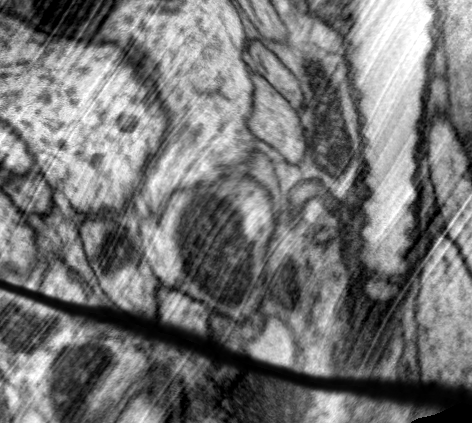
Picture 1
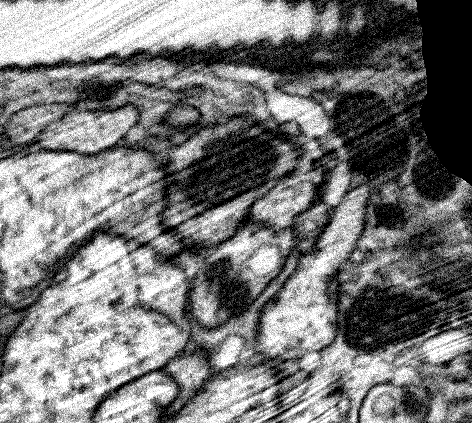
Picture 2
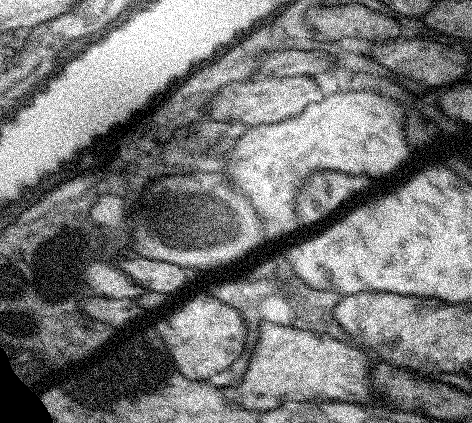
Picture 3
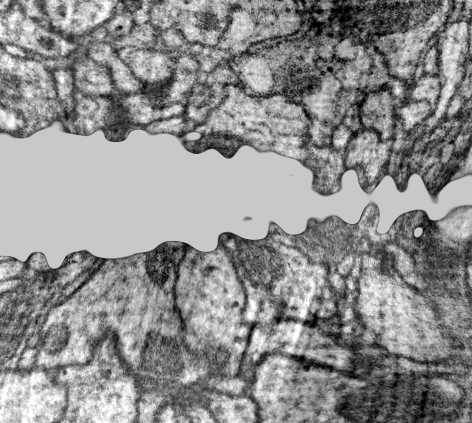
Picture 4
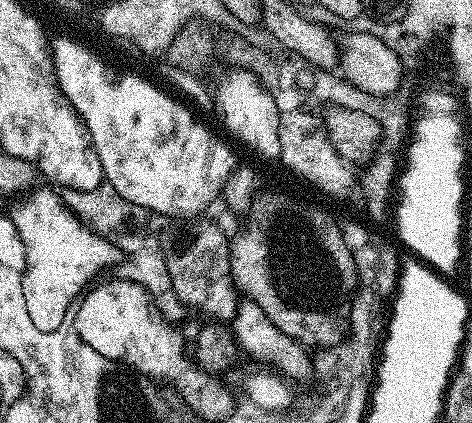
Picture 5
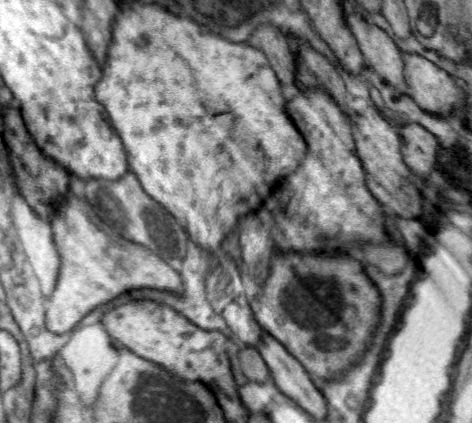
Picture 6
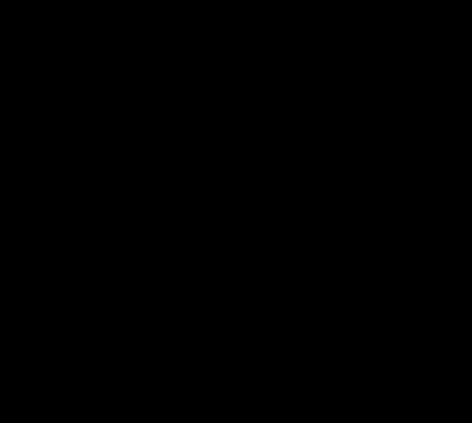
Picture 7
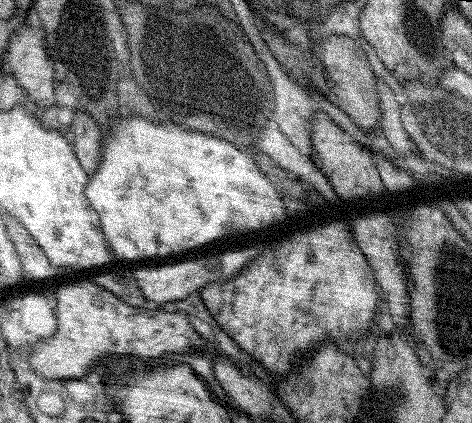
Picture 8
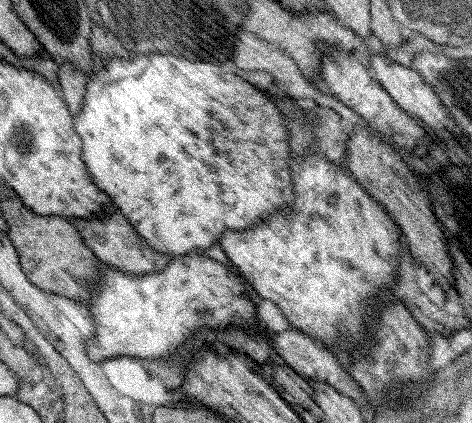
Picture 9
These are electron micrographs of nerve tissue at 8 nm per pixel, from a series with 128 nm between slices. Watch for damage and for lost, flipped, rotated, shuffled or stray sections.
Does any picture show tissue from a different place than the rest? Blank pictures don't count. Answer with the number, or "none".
4

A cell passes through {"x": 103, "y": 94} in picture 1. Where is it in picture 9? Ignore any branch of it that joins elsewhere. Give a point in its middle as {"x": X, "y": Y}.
{"x": 182, "y": 145}

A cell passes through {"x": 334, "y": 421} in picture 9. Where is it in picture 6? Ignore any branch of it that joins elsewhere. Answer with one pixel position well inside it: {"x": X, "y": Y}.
{"x": 288, "y": 375}

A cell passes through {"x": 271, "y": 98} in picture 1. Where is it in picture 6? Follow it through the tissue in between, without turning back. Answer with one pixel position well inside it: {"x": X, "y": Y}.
{"x": 378, "y": 144}

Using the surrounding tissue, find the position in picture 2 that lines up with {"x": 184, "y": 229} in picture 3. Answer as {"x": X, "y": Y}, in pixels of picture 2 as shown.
{"x": 265, "y": 154}

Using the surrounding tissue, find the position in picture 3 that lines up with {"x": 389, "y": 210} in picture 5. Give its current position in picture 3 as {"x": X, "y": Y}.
{"x": 186, "y": 74}

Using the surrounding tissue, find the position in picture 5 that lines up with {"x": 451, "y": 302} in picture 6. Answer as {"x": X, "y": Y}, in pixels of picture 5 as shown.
{"x": 442, "y": 294}

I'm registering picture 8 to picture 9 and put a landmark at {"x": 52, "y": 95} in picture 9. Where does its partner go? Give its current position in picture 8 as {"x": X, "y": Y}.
{"x": 73, "y": 168}

